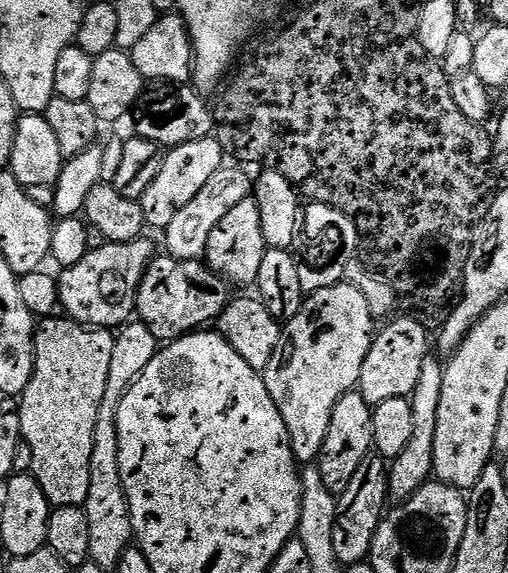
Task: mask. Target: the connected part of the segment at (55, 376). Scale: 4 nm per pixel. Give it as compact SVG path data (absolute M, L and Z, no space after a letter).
M53 317L39 324L34 342L34 373L18 399L22 439L30 445L32 454L30 473L53 508L83 507L90 493L95 427L106 394L116 336L102 327L85 327L67 317Z

